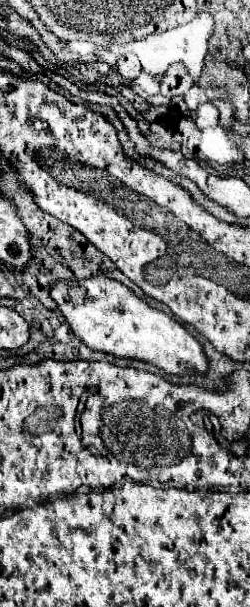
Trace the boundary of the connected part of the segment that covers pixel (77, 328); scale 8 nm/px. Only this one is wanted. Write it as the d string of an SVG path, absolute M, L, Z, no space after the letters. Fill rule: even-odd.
M95 276L81 280L77 286L81 290L77 298L69 294L69 284L65 282L57 282L51 290L51 296L59 304L73 334L81 338L89 348L113 354L117 358L149 362L167 374L185 376L195 372L209 372L209 360L201 342L181 322L173 320L157 308L151 308L121 282L107 276Z

